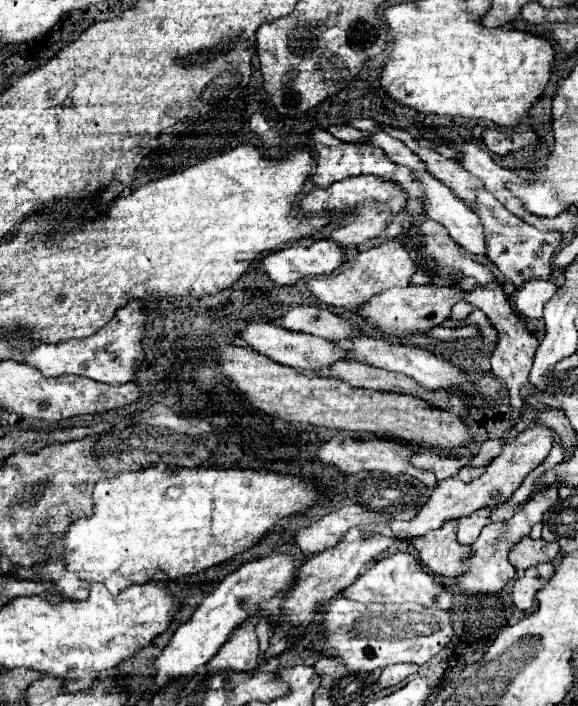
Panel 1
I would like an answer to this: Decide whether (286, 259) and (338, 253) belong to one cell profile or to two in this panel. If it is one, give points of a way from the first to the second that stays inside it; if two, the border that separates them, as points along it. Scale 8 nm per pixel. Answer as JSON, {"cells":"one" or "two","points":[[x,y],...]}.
{"cells":"one","points":[[319,257]]}

